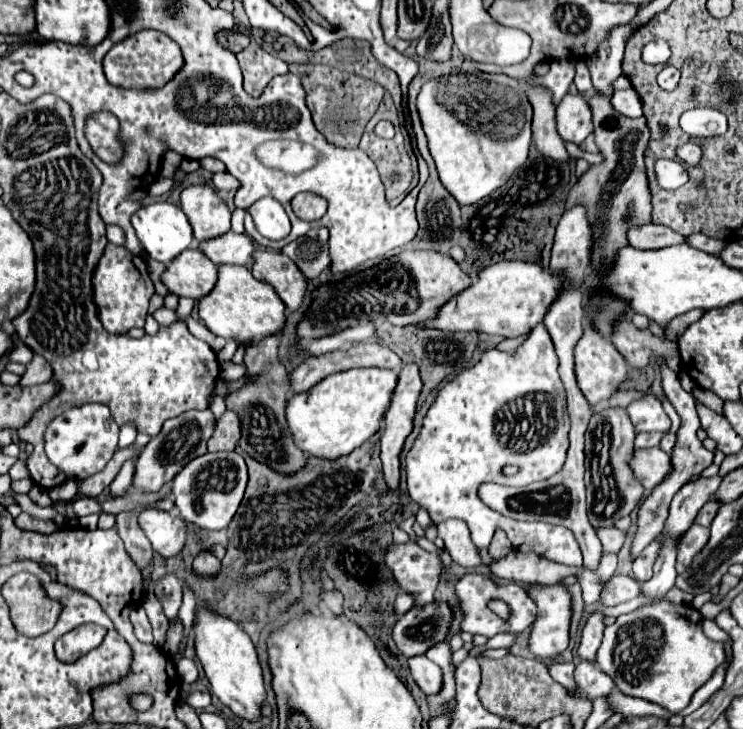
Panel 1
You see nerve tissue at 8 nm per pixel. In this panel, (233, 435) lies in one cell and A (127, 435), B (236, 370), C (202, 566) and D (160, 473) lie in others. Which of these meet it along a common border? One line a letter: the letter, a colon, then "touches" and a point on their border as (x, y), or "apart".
A: apart
B: apart
C: apart
D: touches (211, 436)

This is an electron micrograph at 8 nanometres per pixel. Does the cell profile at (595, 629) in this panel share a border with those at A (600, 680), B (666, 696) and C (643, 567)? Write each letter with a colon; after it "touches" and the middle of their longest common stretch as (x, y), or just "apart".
A: touches (589, 660)
B: touches (600, 644)
C: apart

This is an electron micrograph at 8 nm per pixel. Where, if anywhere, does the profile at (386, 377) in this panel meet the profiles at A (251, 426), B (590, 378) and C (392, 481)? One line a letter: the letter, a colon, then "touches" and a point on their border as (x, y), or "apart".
A: touches (291, 430)
B: apart
C: touches (390, 401)

